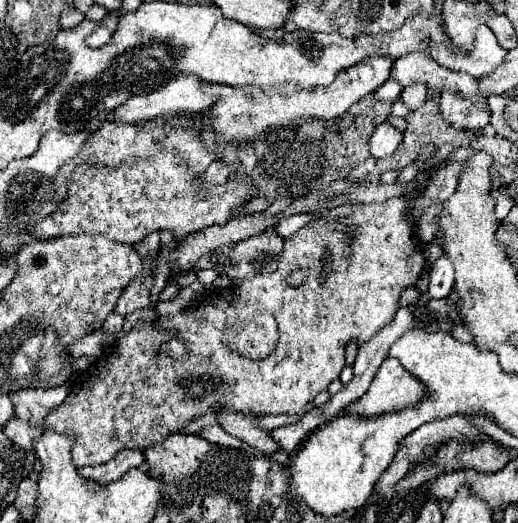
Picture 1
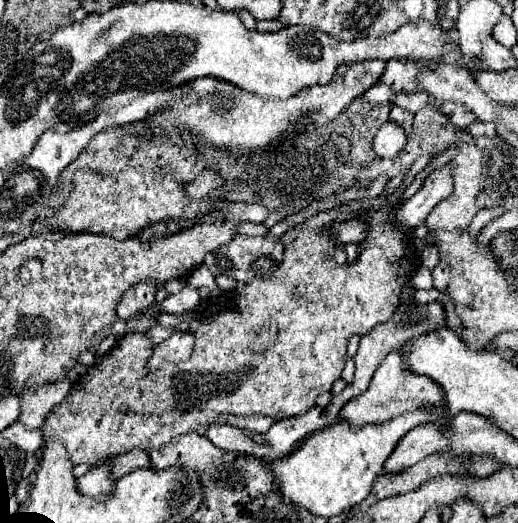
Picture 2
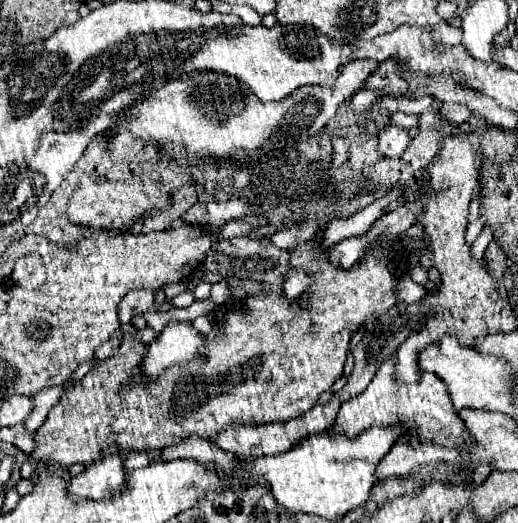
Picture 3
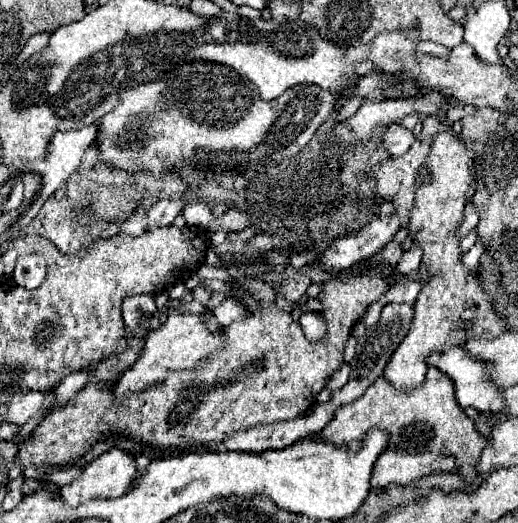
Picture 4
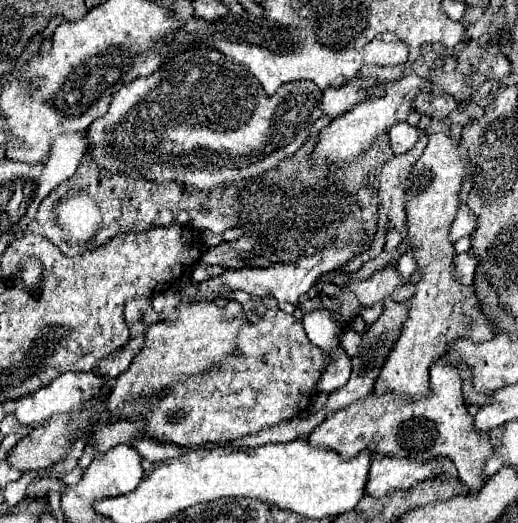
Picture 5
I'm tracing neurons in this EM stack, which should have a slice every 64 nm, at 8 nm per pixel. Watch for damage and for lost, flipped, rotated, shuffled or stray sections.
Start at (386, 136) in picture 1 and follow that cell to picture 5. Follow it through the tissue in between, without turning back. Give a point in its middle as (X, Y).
(403, 136)

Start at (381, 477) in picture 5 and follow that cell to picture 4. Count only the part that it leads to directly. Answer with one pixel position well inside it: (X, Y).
(392, 467)

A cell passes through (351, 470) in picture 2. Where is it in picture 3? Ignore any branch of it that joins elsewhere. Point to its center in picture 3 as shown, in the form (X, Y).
(327, 476)

